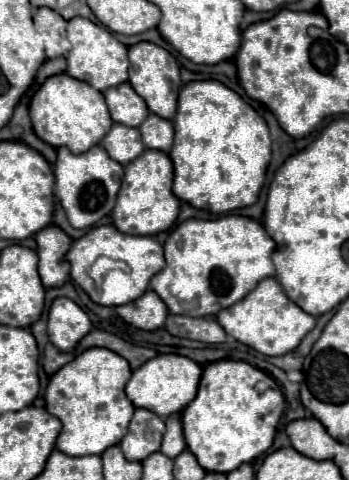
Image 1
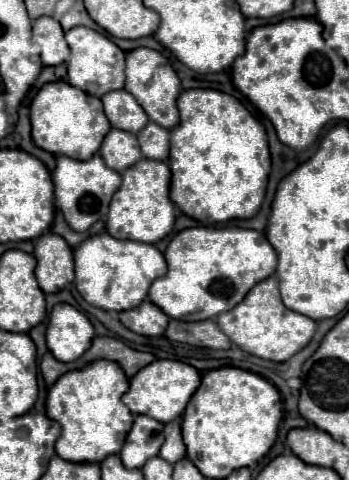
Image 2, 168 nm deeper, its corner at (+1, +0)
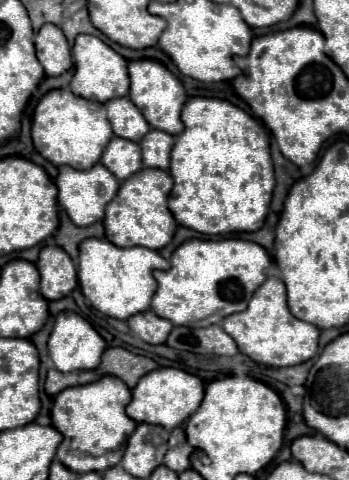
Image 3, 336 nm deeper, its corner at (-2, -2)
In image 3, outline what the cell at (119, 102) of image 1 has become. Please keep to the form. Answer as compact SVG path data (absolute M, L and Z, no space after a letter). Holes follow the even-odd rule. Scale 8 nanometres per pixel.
M114 98L114 100L106 102L106 112L108 112L108 120L112 124L114 136L120 136L120 138L126 138L132 142L140 142L144 138L144 134L150 130L146 118L130 102L130 98Z

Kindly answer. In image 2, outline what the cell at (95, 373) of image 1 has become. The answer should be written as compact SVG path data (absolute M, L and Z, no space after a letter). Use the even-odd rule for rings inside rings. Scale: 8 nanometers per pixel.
M93 360L85 368L65 372L47 396L47 416L61 424L55 452L69 462L101 462L109 454L119 454L135 418L121 400L127 388L129 380L113 360Z

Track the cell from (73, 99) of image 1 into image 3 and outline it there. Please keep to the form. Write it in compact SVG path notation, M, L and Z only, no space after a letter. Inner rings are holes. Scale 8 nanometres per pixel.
M50 90L36 106L32 120L34 148L54 166L88 170L100 162L100 156L110 138L112 138L112 126L108 124L104 104L72 96L72 92L68 90Z

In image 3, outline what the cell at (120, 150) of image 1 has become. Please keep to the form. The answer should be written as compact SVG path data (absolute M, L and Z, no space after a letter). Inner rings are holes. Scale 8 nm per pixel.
M112 138L108 148L102 154L102 164L118 178L126 180L128 176L136 174L142 168L140 160L140 146L132 140L124 138Z

